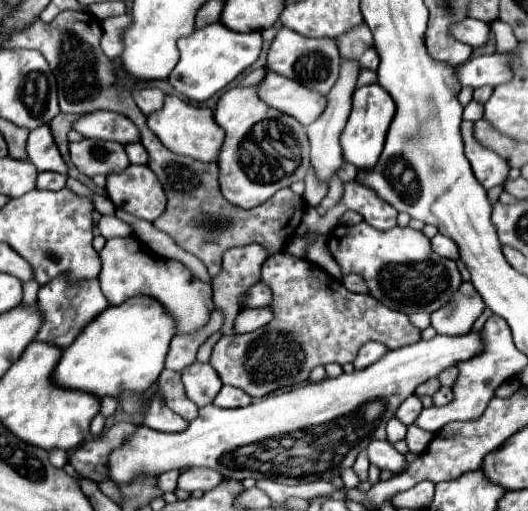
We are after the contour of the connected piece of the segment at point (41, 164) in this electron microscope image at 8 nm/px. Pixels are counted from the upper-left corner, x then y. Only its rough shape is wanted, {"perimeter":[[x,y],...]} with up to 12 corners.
{"perimeter":[[49,124],[31,130],[27,154],[39,172],[67,174]]}

